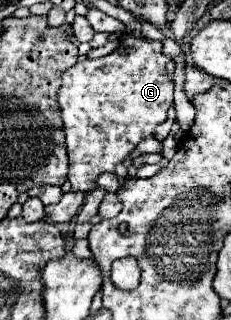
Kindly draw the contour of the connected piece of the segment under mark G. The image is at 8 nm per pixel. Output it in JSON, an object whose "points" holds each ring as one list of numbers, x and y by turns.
{"points":[[131,34,121,36,121,44,115,52,95,60,77,62,61,78,59,106,67,134,67,154,69,154,69,174,71,190,89,192,97,186,97,176,103,172,113,172,129,152,147,136,153,136,157,124,165,122,167,110,173,106,173,82,167,74,167,62,171,58,161,52,161,42,135,38]]}

